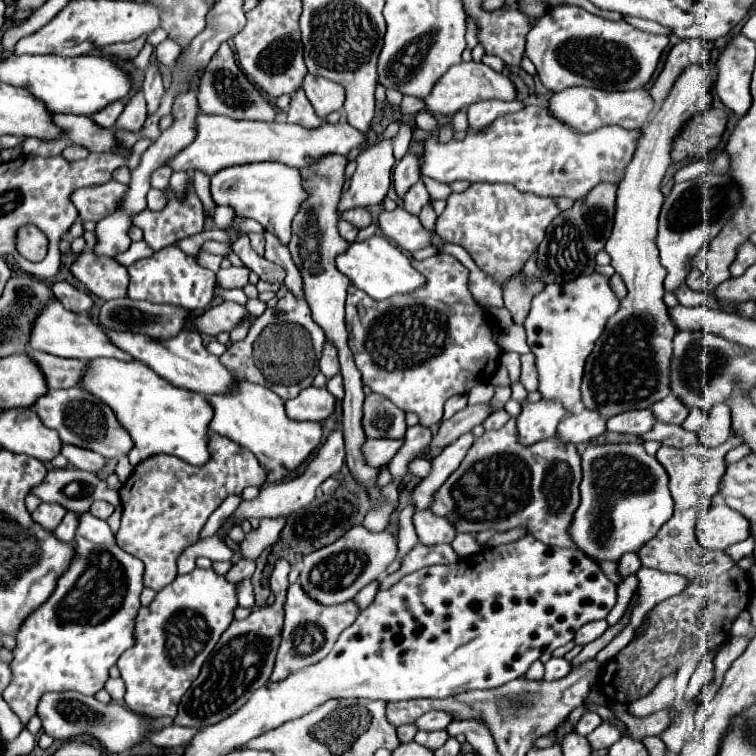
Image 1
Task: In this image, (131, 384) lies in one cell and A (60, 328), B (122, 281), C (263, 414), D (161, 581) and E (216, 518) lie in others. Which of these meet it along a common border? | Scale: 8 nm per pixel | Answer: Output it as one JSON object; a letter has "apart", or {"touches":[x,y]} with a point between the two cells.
{"A":{"touches":[110,357]},"B":"apart","C":{"touches":[213,414]},"D":{"touches":[180,458]},"E":"apart"}

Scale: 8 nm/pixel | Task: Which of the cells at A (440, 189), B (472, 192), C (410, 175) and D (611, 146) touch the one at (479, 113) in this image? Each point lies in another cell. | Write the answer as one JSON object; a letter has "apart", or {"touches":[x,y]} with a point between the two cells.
{"A":"apart","B":"apart","C":"apart","D":{"touches":[494,120]}}

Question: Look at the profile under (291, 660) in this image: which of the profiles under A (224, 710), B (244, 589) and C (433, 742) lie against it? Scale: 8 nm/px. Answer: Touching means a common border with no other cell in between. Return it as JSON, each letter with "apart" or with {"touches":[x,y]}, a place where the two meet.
{"A":{"touches":[280,634]},"B":"apart","C":"apart"}

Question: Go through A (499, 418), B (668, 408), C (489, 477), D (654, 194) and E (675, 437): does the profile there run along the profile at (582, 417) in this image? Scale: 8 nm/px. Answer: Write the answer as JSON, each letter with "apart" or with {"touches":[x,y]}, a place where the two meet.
{"A":"apart","B":"apart","C":{"touches":[562,442]},"D":{"touches":[594,411]},"E":"apart"}

